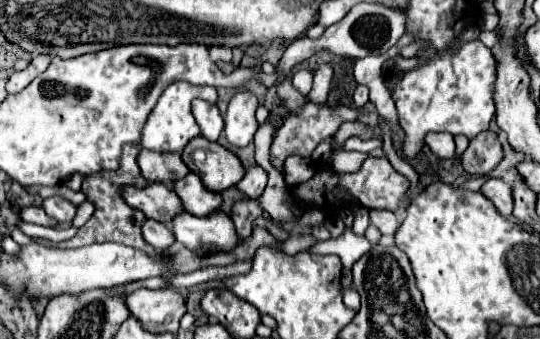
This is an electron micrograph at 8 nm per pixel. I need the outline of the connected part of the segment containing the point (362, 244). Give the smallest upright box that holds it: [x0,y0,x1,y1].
[309,228,371,286]

